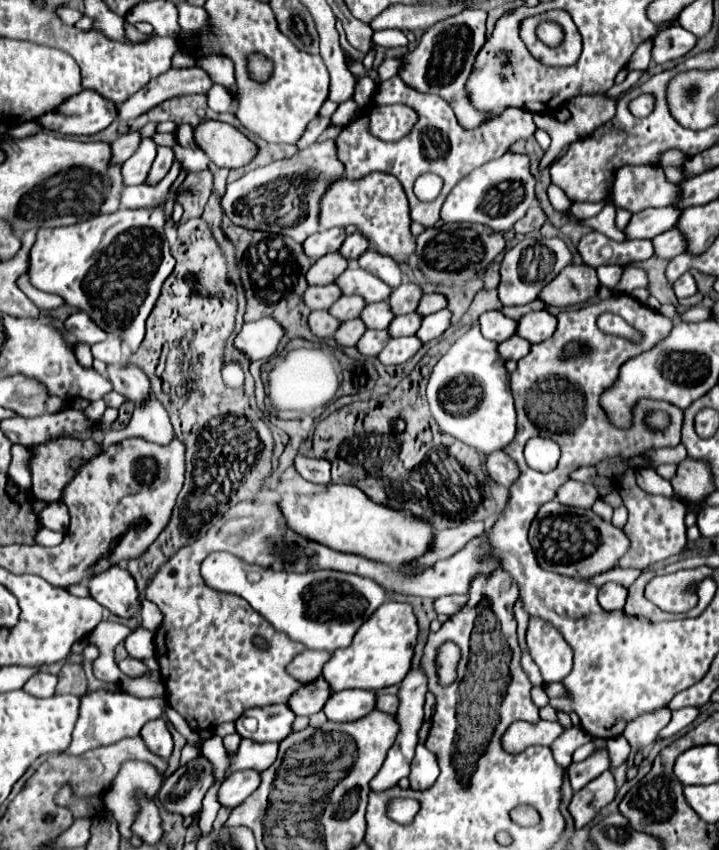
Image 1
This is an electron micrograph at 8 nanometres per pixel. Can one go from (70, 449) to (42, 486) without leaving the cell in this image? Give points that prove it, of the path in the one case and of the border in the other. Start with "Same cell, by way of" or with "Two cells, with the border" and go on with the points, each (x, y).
Same cell, by way of (41, 482)

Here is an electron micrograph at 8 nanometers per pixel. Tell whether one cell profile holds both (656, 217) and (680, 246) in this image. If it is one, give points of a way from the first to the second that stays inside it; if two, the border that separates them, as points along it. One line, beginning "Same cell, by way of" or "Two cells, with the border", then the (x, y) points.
Two cells, with the border (652, 239), (655, 238), (655, 236), (662, 234), (663, 232), (667, 232), (667, 230), (671, 230), (671, 228), (677, 227)

